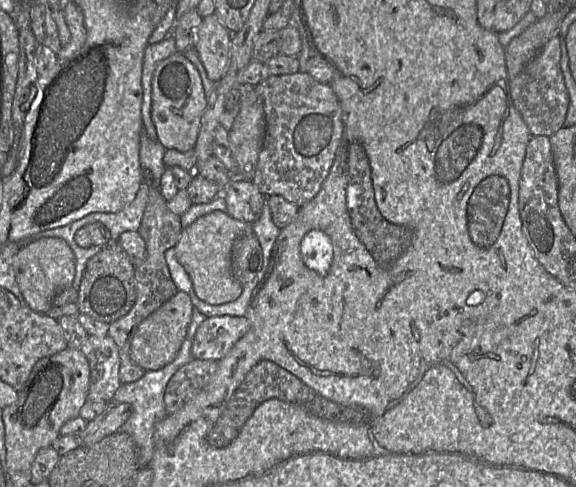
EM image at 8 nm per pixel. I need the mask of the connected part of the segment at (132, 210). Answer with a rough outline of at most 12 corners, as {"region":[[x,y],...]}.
{"region":[[149,185],[117,213],[97,213],[95,222],[109,229],[112,241],[139,231]]}

